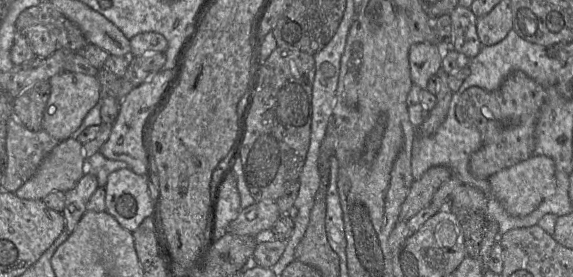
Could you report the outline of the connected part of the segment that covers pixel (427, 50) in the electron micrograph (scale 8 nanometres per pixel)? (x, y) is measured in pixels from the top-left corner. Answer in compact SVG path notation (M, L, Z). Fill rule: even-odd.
M429 43L413 44L408 53L413 84L426 89L428 80L441 70L443 48Z

